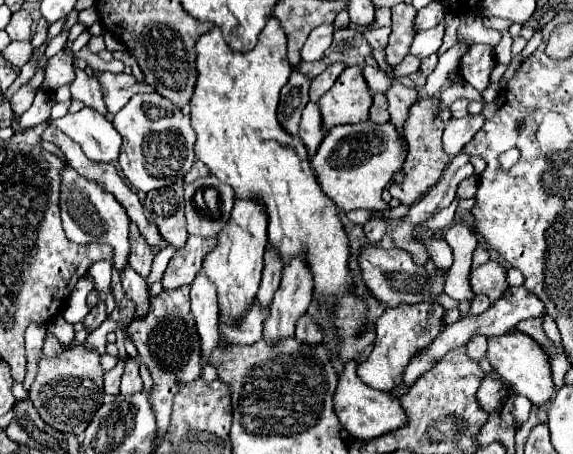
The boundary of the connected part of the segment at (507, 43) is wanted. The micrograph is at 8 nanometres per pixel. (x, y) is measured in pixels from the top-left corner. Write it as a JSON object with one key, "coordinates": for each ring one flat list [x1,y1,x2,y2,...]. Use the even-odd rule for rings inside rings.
{"coordinates":[[501,30,501,40,495,48,495,60,499,64,509,64,511,62,511,42,513,42,511,34,507,30]]}

